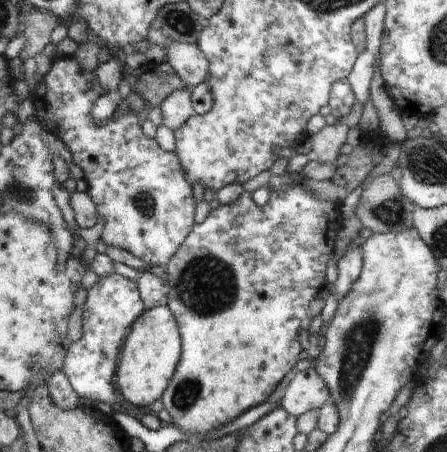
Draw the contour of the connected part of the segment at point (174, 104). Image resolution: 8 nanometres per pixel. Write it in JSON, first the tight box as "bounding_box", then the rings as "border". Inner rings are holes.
{"bounding_box":[160,88,195,131],"border":[[[191,88],[176,90],[171,93],[162,103],[160,108],[163,126],[172,131],[182,127],[191,117],[195,116],[191,106]]]}

